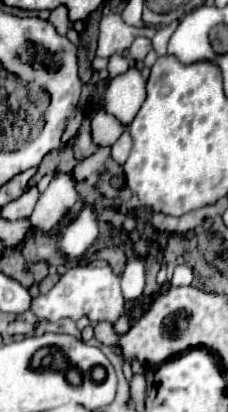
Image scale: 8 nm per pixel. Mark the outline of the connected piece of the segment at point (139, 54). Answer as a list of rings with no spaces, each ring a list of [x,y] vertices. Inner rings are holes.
[[[136,38],[128,52],[130,52],[132,60],[144,60],[146,54],[148,54],[148,50],[150,50],[150,40],[148,38]]]

